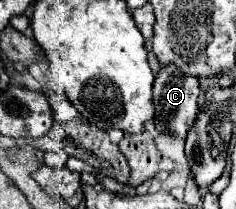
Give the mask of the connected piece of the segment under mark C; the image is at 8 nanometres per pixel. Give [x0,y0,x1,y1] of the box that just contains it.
[154,64,200,138]

